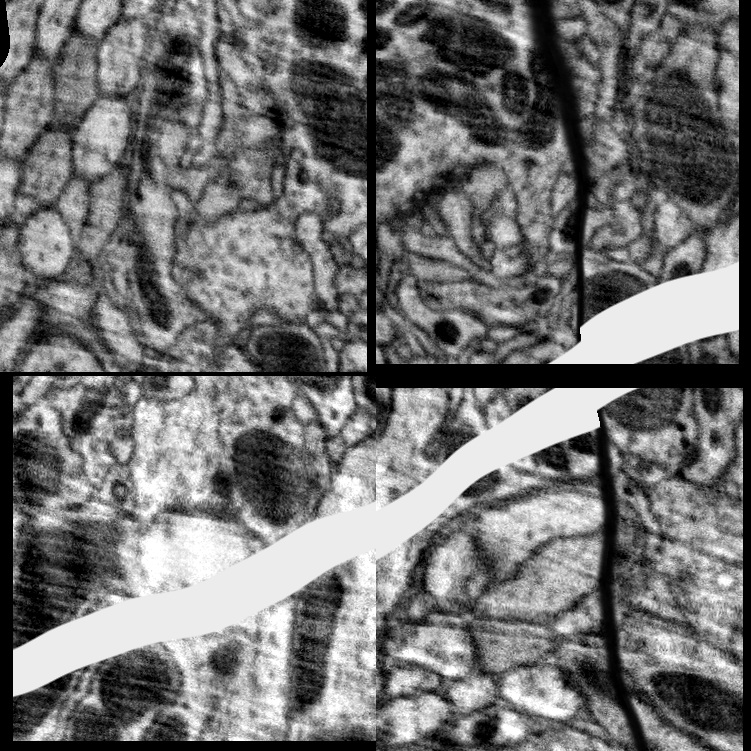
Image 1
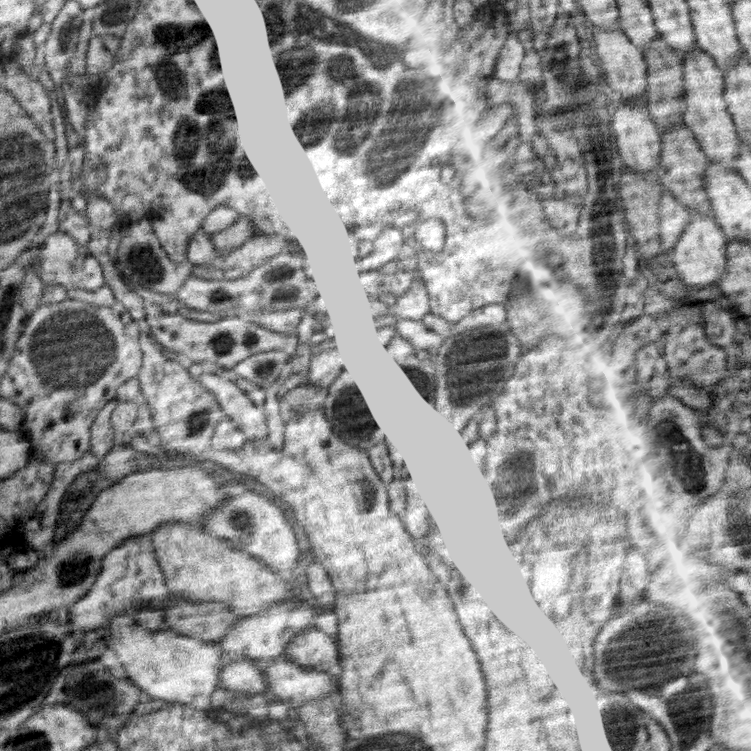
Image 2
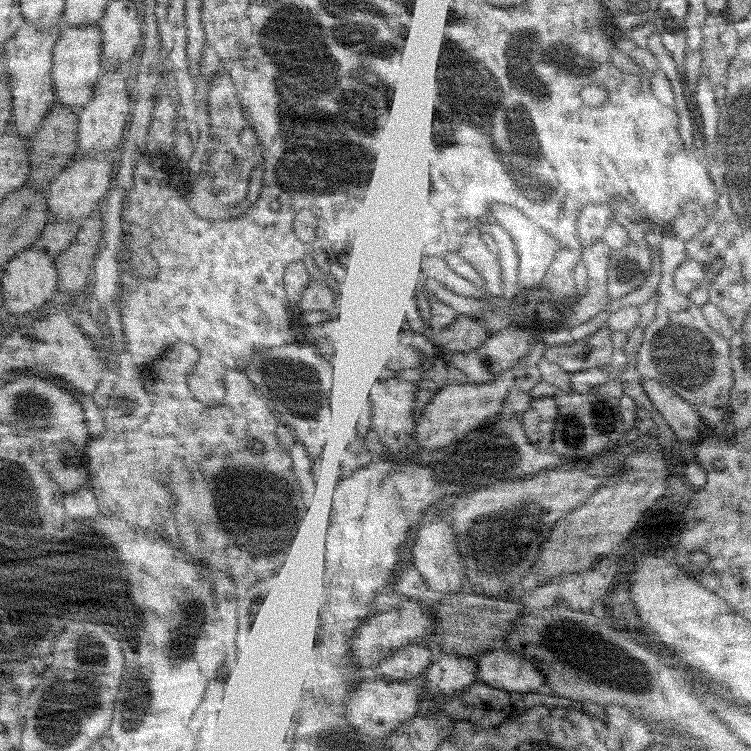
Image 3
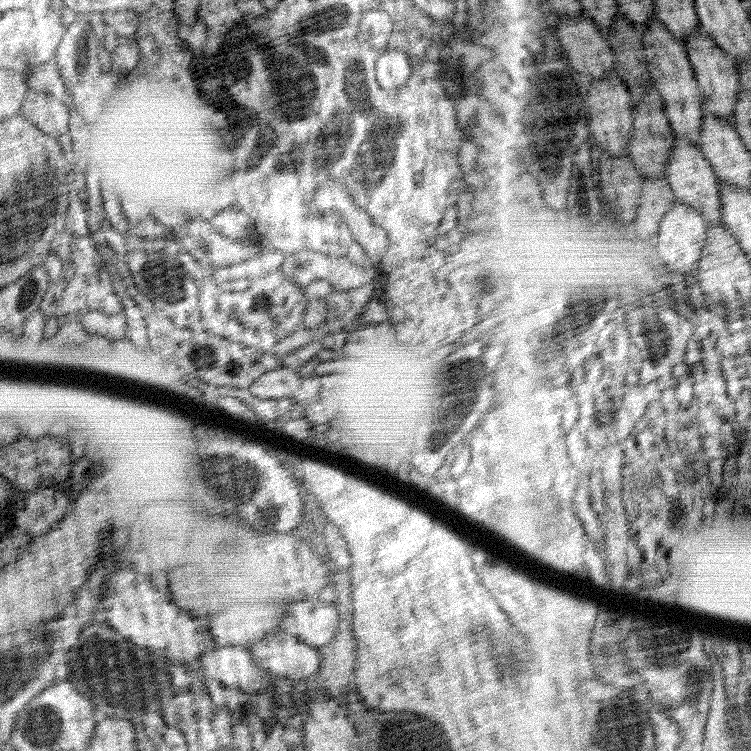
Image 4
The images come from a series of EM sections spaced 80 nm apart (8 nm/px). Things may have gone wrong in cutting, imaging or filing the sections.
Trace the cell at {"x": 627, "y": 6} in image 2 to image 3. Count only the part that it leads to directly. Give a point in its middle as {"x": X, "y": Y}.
{"x": 80, "y": 54}

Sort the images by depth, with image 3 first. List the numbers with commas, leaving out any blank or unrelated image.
3, 1, 2, 4

